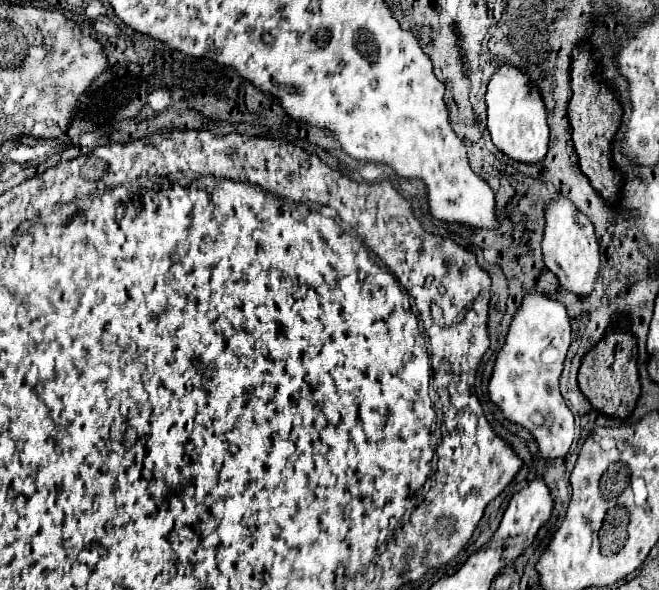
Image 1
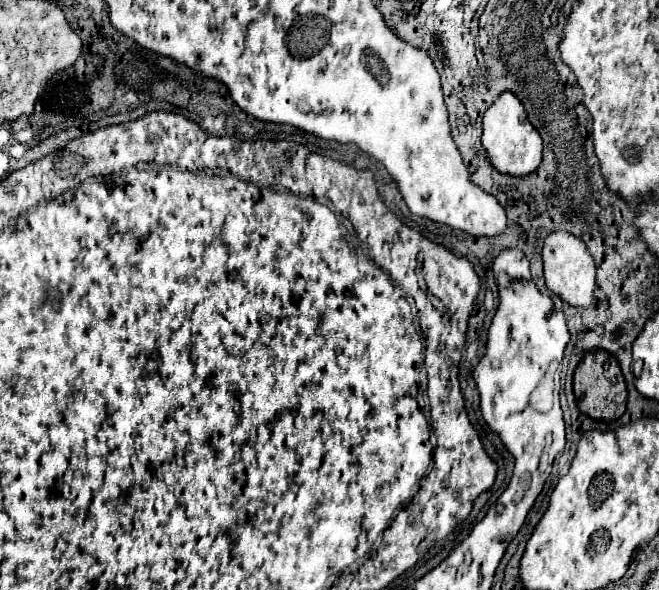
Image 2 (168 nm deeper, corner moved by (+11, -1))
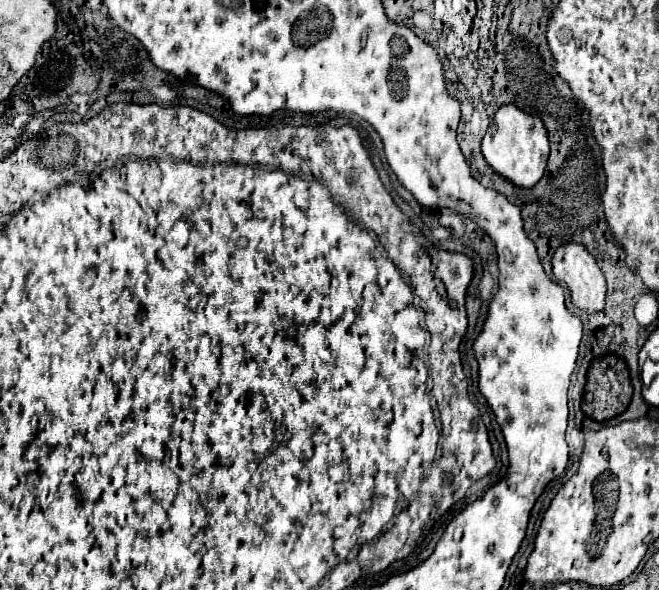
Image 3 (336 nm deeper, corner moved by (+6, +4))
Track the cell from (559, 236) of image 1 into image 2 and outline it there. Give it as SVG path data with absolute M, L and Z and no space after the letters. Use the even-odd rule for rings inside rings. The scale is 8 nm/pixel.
M554 231L546 237L544 241L544 249L542 249L542 257L544 257L544 279L546 279L546 287L560 295L562 301L574 305L574 307L590 307L594 301L594 287L596 287L596 267L594 267L594 259L588 253L586 245L566 233L566 231Z

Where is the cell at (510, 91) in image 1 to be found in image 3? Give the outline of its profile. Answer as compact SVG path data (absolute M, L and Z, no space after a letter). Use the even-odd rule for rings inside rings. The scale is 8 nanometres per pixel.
M503 104L495 112L493 126L487 130L481 148L483 148L483 156L489 162L489 166L503 178L511 180L515 186L531 188L545 174L545 164L549 156L547 130L539 118L525 114L515 104Z

